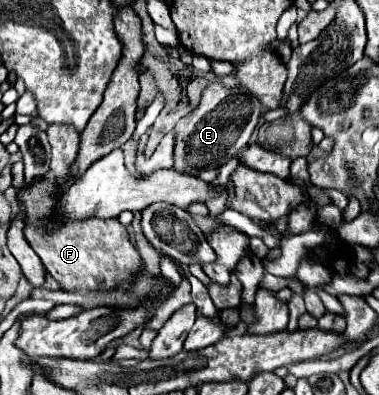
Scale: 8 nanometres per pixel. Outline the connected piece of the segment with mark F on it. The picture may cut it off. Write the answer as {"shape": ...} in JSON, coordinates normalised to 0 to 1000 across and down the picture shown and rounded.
{"shape":[[[124,435],[113,451],[92,451],[92,461],[66,461],[66,471],[45,481],[45,511],[66,542],[66,603],[71,603],[77,623],[108,653],[119,684],[172,734],[282,734],[282,729],[303,729],[303,724],[346,709],[351,694],[367,689],[372,653],[367,653],[356,623],[340,613],[330,572],[309,552],[282,552],[282,557],[224,552],[224,557],[182,557],[182,562],[156,557],[150,527],[156,527],[156,506],[166,491],[172,491],[172,481],[161,476],[161,461],[135,435]]]}

